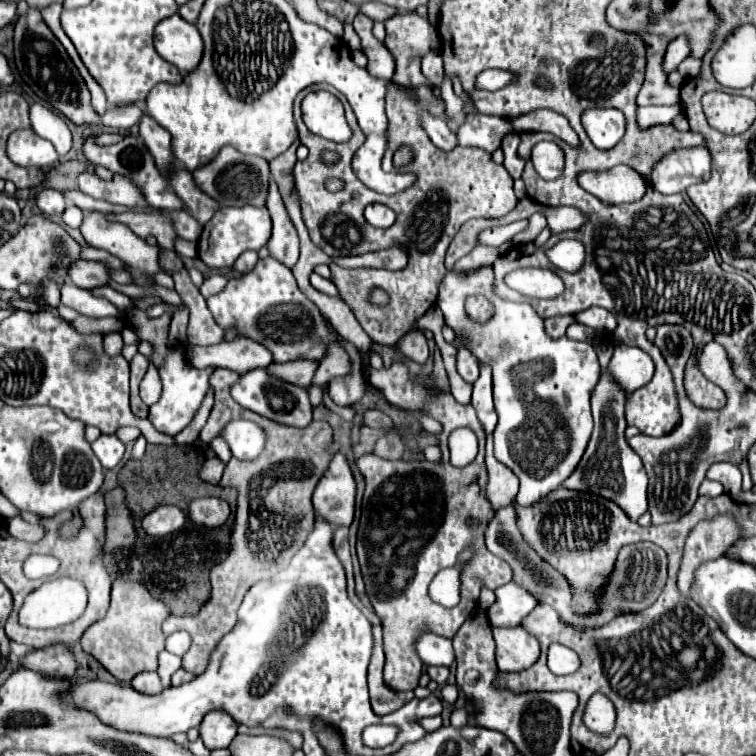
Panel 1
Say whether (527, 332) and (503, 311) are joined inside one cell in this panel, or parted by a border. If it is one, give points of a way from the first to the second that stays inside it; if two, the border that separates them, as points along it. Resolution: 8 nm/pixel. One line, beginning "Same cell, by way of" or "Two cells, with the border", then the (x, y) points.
Same cell, by way of (516, 318)

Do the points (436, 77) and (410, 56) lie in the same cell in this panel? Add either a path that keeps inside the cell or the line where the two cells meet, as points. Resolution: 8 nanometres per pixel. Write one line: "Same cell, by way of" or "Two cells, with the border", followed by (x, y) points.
Two cells, with the border (433, 88), (430, 80), (422, 74), (421, 55), (424, 55), (428, 50), (440, 48)

